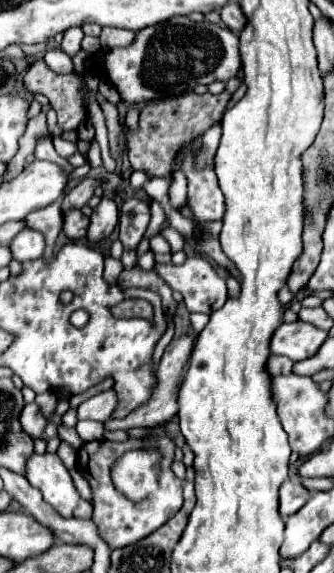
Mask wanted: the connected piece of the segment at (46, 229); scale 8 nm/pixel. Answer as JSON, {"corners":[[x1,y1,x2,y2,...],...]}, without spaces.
{"corners":[[54,202,42,210,36,210,36,212,30,212,26,218,26,228,34,228,38,232,44,234,46,238,46,248,44,252,44,258,50,260,54,255,54,242,58,238,58,234,62,232,62,212,60,212,60,202]]}

